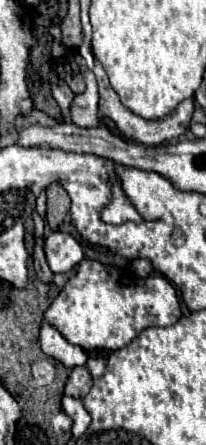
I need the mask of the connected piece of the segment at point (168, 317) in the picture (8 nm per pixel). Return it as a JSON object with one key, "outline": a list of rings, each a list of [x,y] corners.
{"outline":[[[84,259],[68,279],[60,295],[44,311],[44,321],[58,329],[72,345],[88,353],[116,351],[126,347],[146,327],[168,327],[180,319],[176,289],[162,275],[146,279],[128,275],[116,267]]]}

